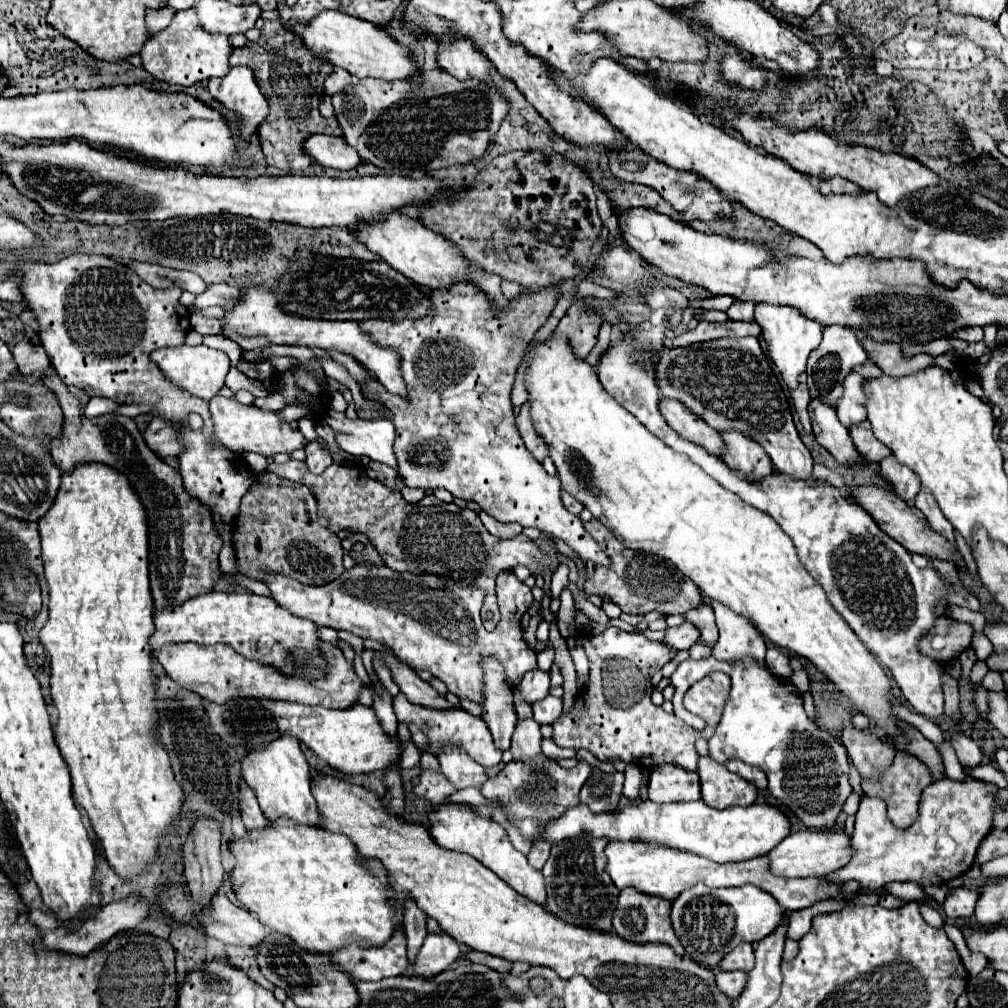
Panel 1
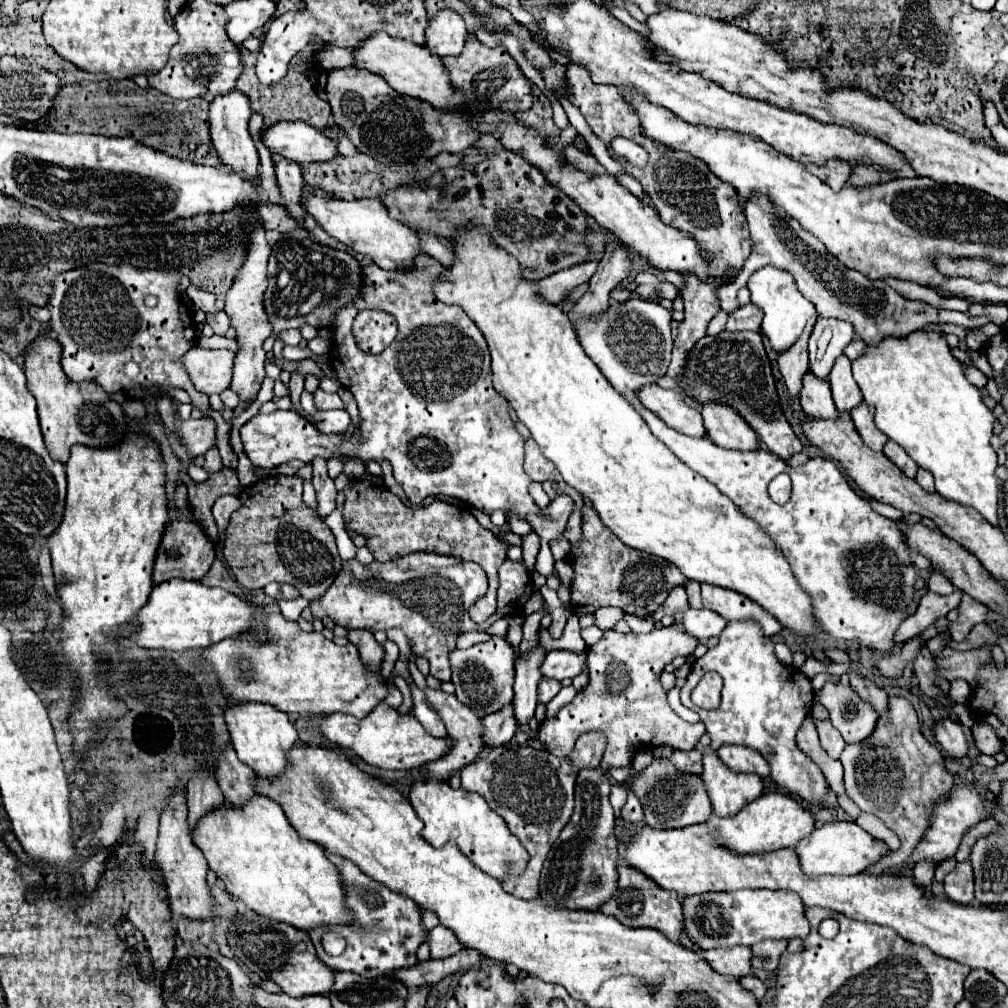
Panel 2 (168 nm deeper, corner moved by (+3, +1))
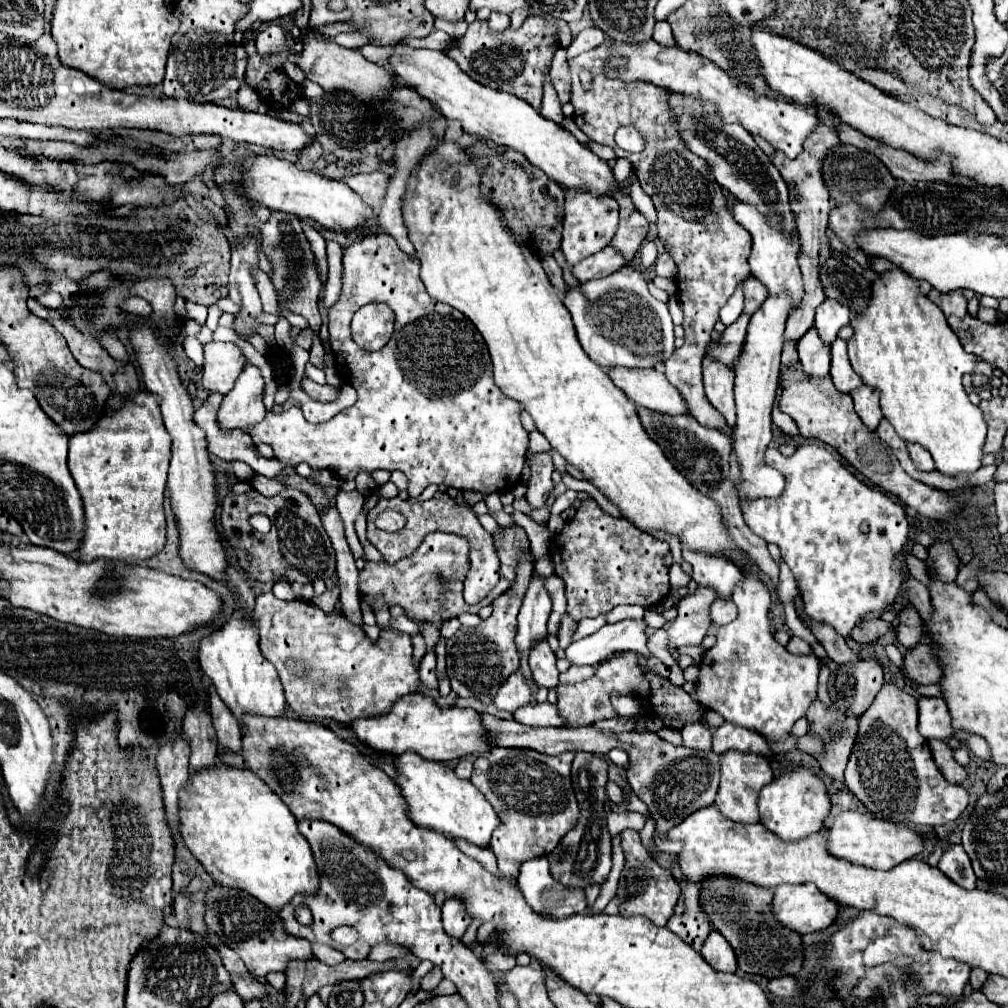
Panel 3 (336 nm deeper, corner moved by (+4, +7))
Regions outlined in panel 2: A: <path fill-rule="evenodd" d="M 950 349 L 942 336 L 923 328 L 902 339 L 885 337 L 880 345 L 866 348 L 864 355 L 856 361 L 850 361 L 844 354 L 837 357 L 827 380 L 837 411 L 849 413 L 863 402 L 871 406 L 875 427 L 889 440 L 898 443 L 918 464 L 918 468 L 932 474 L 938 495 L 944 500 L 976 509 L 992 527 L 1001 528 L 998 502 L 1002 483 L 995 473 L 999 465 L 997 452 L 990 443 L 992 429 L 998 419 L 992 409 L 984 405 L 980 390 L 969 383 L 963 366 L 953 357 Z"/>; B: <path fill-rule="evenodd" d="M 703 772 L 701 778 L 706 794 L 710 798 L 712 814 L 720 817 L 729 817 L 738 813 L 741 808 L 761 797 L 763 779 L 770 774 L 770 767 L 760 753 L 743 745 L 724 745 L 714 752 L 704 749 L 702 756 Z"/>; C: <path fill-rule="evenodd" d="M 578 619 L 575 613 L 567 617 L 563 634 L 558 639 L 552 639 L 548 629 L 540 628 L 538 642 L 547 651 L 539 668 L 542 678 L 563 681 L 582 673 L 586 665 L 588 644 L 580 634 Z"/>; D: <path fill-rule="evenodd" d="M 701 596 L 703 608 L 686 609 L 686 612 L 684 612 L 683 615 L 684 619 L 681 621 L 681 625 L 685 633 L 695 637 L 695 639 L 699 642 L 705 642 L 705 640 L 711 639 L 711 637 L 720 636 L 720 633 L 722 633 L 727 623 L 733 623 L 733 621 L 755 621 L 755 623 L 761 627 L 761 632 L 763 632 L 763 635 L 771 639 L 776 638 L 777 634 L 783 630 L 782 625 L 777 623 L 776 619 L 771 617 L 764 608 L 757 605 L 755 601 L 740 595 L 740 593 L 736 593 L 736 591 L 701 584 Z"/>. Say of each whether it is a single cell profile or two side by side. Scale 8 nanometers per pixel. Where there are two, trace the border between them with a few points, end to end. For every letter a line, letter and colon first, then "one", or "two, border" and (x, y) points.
A: two, border (851, 361), (850, 366), (853, 380), (861, 392), (863, 401)
B: two, border (717, 752), (716, 755), (734, 772), (751, 772), (762, 779)
C: two, border (547, 653), (553, 649), (566, 649), (585, 655)
D: two, border (703, 608), (709, 608), (717, 612), (727, 622)

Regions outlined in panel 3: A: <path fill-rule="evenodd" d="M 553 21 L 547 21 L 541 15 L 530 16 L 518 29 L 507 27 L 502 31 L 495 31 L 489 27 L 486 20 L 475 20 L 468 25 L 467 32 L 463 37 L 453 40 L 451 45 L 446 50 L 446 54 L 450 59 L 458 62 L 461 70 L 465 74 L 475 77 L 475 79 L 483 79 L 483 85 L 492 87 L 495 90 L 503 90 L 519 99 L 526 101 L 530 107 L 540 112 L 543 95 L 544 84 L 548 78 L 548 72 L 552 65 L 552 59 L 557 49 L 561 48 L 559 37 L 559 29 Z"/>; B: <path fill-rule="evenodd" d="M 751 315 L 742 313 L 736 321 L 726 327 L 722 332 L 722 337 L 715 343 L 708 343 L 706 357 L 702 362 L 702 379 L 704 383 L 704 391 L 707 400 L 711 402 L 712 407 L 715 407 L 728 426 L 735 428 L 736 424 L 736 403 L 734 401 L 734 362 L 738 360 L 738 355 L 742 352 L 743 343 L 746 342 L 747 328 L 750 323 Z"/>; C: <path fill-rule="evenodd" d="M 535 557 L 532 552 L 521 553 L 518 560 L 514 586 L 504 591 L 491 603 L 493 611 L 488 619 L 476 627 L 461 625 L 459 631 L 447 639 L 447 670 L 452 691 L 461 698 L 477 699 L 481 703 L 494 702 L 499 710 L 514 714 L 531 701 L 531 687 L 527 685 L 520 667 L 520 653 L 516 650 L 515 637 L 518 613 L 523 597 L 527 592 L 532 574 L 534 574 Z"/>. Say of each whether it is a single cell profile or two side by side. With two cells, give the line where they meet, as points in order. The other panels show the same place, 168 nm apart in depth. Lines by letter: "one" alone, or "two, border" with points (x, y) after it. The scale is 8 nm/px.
A: one
B: two, border (706, 356), (714, 357), (733, 368)
C: two, border (518, 670), (515, 670), (498, 688), (493, 699), (494, 701)

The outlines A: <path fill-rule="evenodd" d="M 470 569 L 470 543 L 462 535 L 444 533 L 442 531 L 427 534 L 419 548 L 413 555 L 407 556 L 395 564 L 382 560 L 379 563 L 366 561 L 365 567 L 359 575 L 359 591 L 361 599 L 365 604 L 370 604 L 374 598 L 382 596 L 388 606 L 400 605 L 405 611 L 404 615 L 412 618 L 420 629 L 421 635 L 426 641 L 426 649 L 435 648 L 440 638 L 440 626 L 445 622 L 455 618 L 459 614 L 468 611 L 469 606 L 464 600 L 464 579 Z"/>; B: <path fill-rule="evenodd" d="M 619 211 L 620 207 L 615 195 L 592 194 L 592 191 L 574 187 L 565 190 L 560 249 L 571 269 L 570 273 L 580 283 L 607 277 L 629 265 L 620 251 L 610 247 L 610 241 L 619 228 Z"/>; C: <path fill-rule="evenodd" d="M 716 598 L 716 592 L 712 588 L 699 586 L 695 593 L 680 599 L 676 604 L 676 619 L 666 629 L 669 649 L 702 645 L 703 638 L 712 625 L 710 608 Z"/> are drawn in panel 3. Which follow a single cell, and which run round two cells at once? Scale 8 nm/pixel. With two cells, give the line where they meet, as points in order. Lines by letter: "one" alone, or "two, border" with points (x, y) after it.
A: two, border (413, 619), (416, 617), (422, 621), (432, 622), (439, 626)
B: two, border (609, 246), (607, 245), (601, 250), (582, 258), (570, 267)
C: one

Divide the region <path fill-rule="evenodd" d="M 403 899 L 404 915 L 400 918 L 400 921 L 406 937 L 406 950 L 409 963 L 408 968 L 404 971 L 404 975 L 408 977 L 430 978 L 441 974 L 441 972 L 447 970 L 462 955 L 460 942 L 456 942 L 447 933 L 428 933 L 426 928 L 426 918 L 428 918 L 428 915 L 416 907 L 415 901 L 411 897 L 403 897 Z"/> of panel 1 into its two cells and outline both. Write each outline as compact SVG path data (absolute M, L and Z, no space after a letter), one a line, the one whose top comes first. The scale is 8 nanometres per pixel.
M403 897L404 915L400 918L405 937L408 963L413 964L416 961L423 941L427 937L426 918L421 909L416 907L415 901L411 897Z
M427 933L415 963L408 965L404 975L434 977L447 970L462 953L460 942L447 933Z

